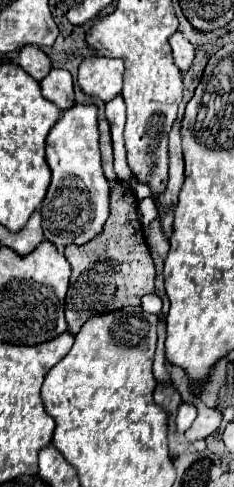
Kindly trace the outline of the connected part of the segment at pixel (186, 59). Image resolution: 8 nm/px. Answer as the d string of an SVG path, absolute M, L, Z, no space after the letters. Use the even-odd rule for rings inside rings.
M174 33L170 37L170 47L172 47L172 55L174 55L174 63L176 67L186 73L194 61L194 47L182 37L182 33Z

